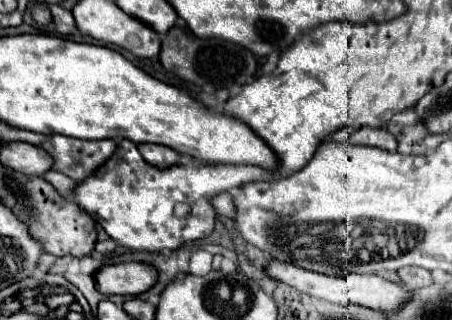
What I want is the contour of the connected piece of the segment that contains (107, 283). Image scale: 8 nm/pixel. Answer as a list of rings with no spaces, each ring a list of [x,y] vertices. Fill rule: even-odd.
[[[121,262],[121,264],[107,264],[95,274],[97,290],[105,296],[111,294],[125,294],[137,296],[147,292],[159,278],[155,266],[143,262]]]

